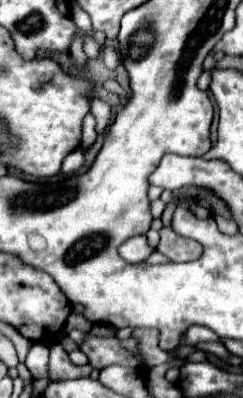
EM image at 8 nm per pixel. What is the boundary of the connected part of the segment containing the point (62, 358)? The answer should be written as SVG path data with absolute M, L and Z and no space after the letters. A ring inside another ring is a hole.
M55 342L51 346L51 358L49 358L49 374L51 378L57 378L57 380L65 380L65 378L83 378L83 376L89 376L91 374L91 366L85 364L85 366L75 366L71 360L69 360L69 354L63 350L63 346L59 342Z

